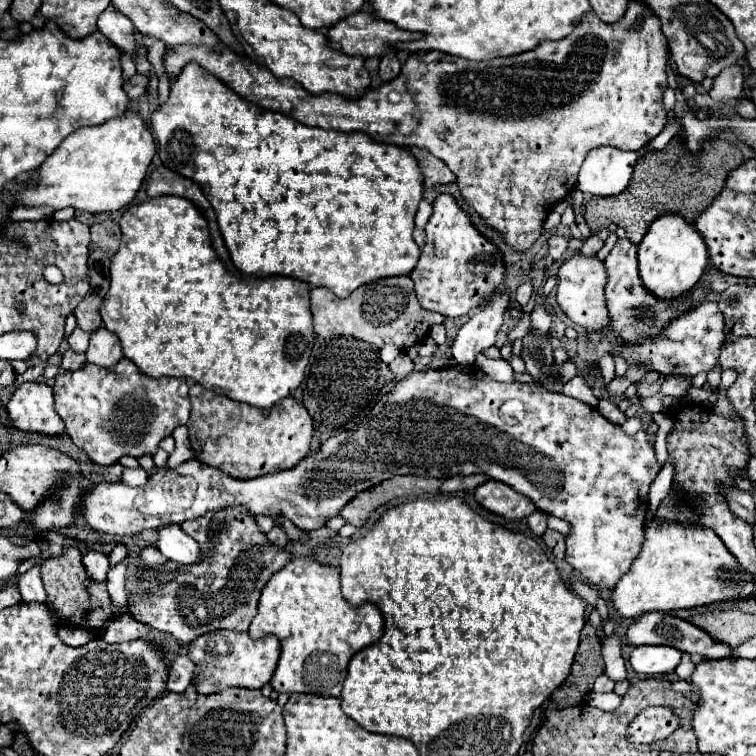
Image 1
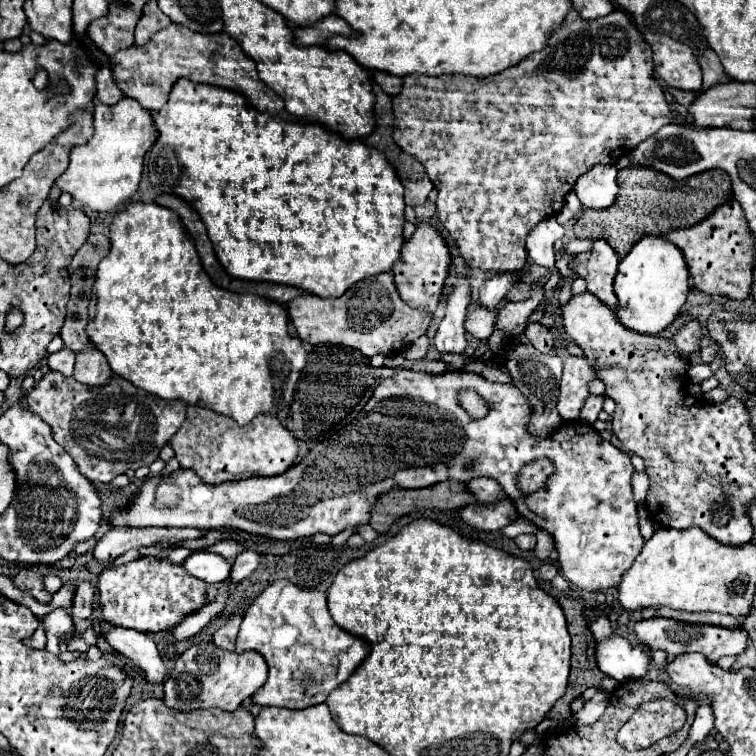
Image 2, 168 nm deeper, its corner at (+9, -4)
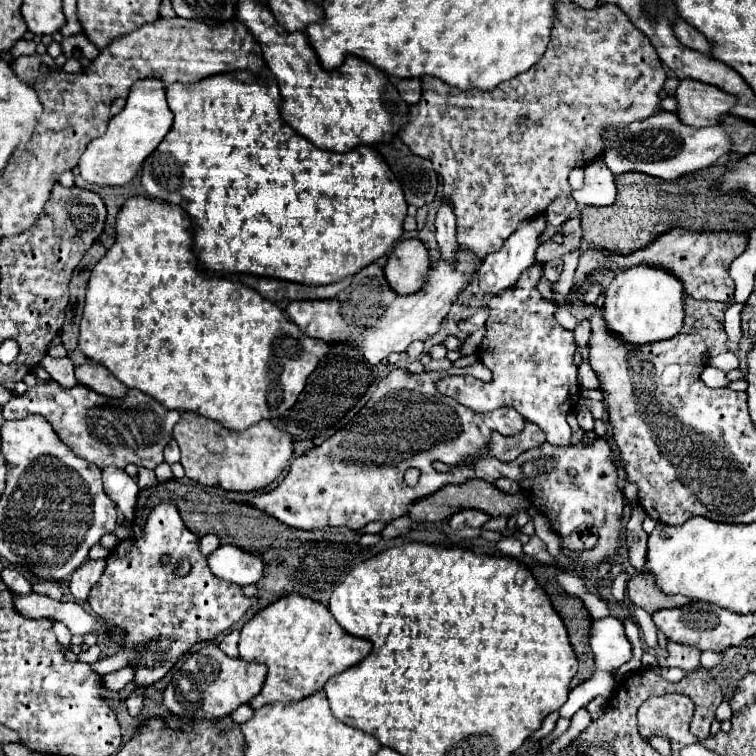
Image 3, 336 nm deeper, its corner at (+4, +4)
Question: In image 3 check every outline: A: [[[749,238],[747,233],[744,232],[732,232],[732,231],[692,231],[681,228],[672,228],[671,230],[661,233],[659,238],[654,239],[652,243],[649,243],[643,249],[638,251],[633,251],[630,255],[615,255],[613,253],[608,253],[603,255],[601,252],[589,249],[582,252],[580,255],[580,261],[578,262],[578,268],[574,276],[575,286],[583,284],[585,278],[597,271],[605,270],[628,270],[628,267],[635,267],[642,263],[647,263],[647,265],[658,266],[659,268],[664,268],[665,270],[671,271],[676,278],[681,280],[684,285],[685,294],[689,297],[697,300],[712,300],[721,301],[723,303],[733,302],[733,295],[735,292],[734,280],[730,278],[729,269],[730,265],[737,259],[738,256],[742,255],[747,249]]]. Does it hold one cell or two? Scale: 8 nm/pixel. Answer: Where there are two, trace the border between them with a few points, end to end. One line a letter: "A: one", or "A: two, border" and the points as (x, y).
A: one

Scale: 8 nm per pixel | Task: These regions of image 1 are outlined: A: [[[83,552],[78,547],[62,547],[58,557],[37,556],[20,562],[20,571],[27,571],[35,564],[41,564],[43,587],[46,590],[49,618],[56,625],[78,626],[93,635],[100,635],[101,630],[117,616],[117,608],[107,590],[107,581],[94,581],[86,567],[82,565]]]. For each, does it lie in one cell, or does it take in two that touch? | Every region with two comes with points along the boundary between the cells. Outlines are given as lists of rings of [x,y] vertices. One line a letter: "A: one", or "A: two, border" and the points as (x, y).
A: one

